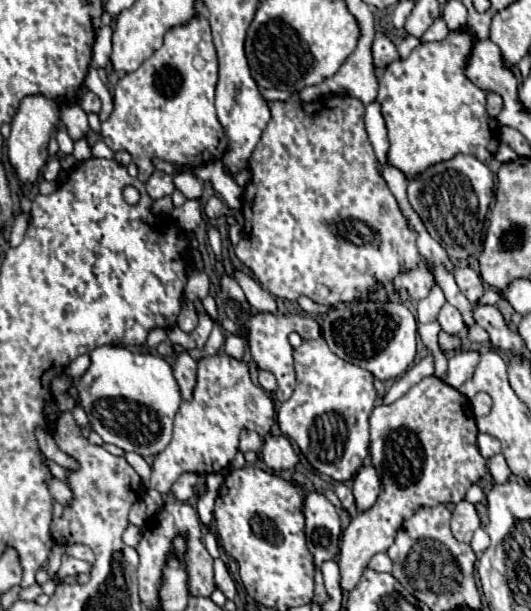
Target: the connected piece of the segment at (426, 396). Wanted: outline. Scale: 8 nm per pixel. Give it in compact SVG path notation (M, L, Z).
M439 377L421 379L391 405L375 405L369 415L369 429L371 465L381 479L381 493L377 503L353 517L343 531L337 559L343 591L355 589L369 559L391 547L401 521L419 507L459 503L465 491L487 473L487 461L477 449L477 427L469 399Z

